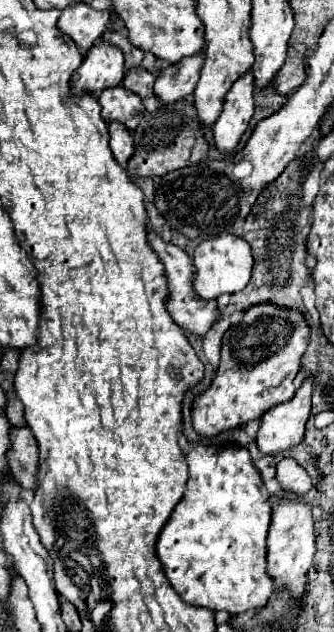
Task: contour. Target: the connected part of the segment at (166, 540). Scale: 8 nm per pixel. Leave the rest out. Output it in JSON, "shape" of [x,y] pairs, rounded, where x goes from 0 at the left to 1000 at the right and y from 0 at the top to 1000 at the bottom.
{"shape":[[[572,703],[554,722],[566,737],[566,775],[548,785],[482,839],[470,854],[470,883],[488,892],[494,911],[506,915],[524,937],[572,959],[608,959],[638,968],[674,965],[692,975],[710,975],[740,965],[793,962],[823,921],[799,908],[793,886],[793,851],[811,823],[805,778],[781,759],[775,744],[757,737],[746,712],[710,706],[710,712],[650,712],[644,706]]]}

